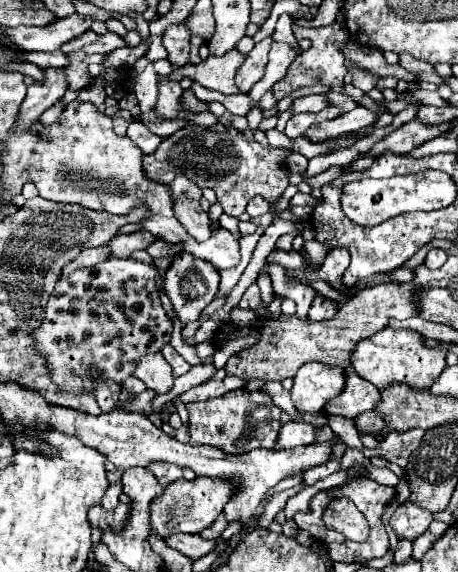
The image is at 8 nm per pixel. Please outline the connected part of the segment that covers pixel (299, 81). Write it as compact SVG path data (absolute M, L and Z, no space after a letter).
M295 22L292 24L293 34L297 39L309 39L312 42L311 48L305 50L303 54L299 54L291 66L287 68L287 74L285 78L276 83L272 92L276 98L276 101L289 96L297 88L303 88L303 86L313 86L313 84L321 84L321 86L329 86L331 90L325 94L329 98L329 106L335 106L335 108L341 108L343 112L349 112L353 108L357 108L357 102L349 96L343 94L343 78L347 74L347 68L345 68L345 58L343 54L339 52L339 48L349 40L349 34L345 30L345 26L341 24L329 24L329 26L323 26L319 28L311 28L311 26L297 26Z

